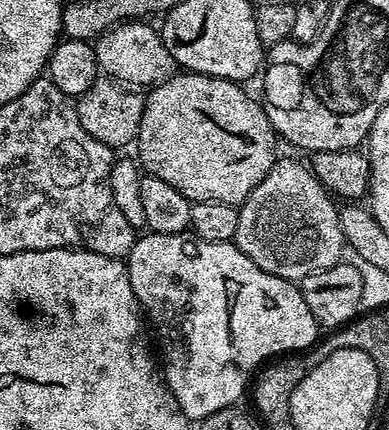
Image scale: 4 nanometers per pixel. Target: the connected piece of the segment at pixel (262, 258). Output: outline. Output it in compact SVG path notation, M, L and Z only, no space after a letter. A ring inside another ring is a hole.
M278 158L267 177L263 177L263 181L259 181L259 185L255 185L252 193L237 207L237 212L239 225L235 229L233 242L243 254L251 257L251 261L255 261L255 265L259 265L259 269L275 277L300 281L311 273L331 269L335 264L342 262L341 250L345 251L347 244L344 233L341 232L338 204L306 164L304 167L293 159Z

